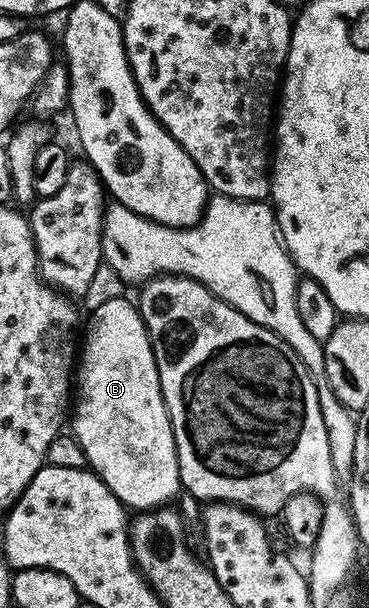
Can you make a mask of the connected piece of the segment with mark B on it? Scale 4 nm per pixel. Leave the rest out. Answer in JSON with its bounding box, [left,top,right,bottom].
[72,297,182,512]

